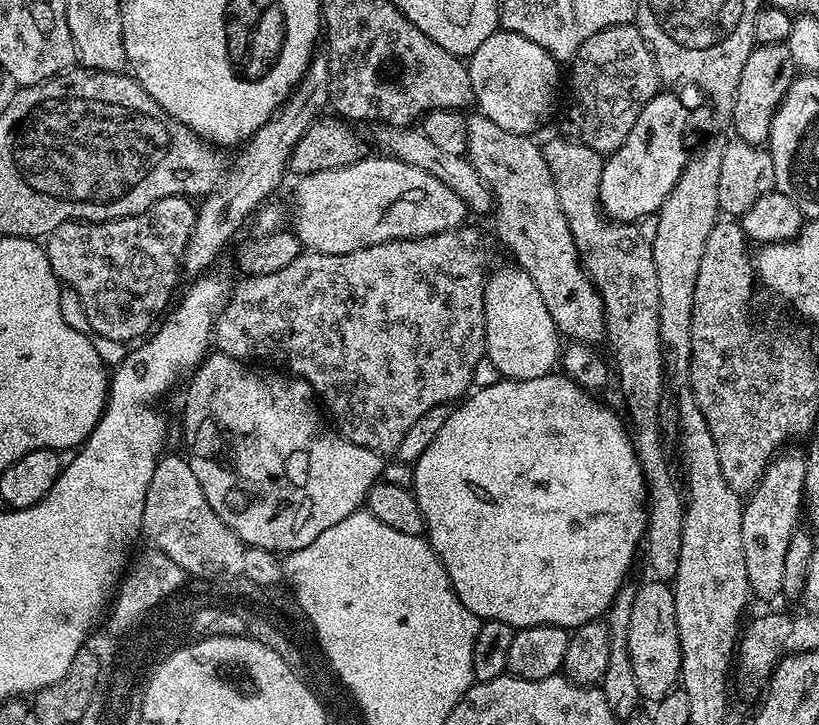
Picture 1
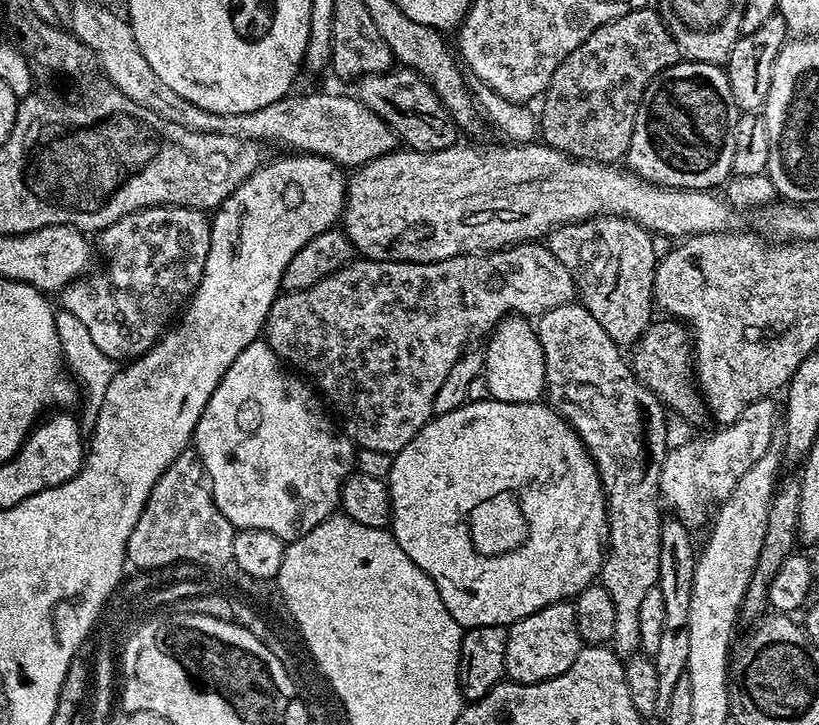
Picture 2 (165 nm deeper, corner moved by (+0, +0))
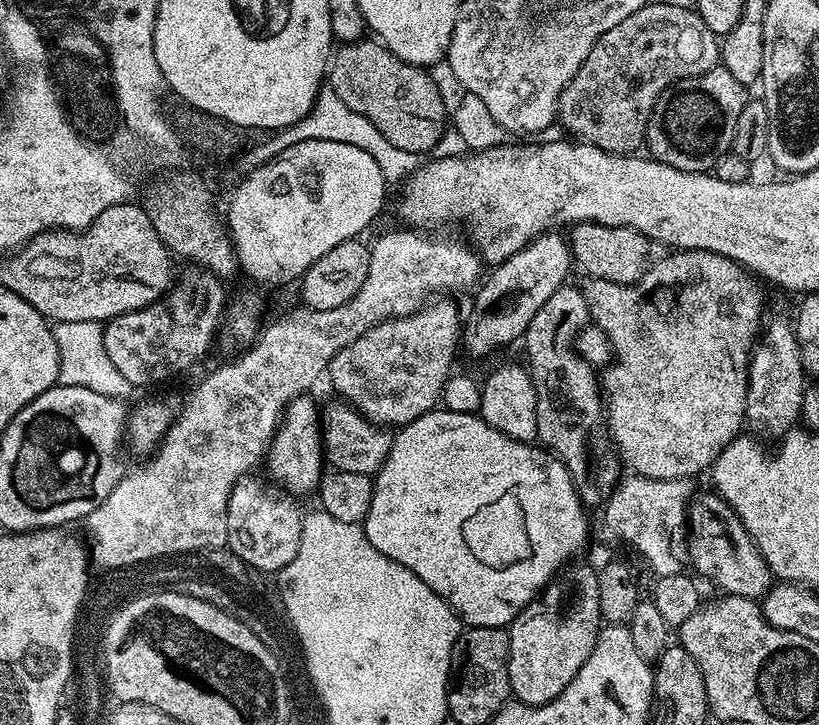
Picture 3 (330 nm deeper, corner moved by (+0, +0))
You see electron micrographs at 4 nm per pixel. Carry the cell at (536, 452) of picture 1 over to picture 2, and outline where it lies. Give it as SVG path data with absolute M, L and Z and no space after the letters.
M486 399L482 402L469 400L450 414L433 416L427 424L406 442L403 450L392 457L392 469L386 481L392 503L392 537L406 550L410 562L421 568L434 582L446 610L467 630L478 626L511 626L522 618L534 614L551 604L571 601L587 584L599 577L600 565L604 563L606 551L606 529L608 526L608 506L600 475L584 448L578 434L547 403L498 402Z

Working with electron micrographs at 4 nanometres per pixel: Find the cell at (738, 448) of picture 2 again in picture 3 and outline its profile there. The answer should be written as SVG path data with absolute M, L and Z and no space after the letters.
M628 474L603 501L604 513L601 514L600 520L604 523L605 534L612 540L621 540L622 543L629 544L648 563L653 577L678 574L682 571L682 560L680 564L672 543L675 542L679 532L681 535L685 531L688 505L694 496L692 484L693 481L688 478L655 480Z

